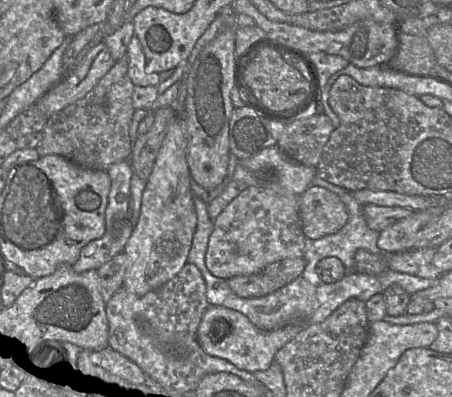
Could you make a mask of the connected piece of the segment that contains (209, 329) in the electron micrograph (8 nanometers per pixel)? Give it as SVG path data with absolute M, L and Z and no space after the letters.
M210 305L201 319L197 336L207 353L229 360L240 369L254 373L270 368L276 353L304 328L306 325L288 325L276 330L262 330L236 310L225 306Z

